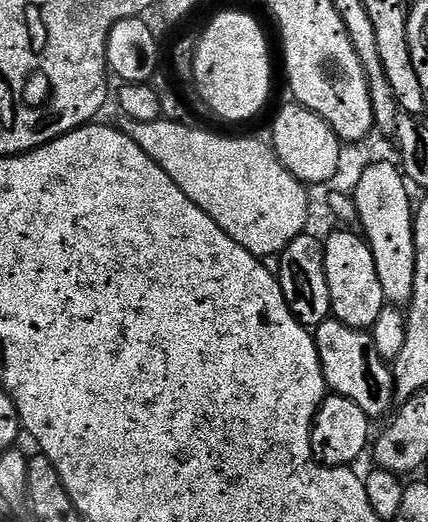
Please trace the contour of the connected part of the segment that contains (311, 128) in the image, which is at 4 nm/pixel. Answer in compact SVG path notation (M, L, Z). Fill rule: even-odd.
M289 102L286 108L277 112L273 120L273 140L271 147L276 152L279 162L300 184L312 186L312 184L328 185L334 181L339 170L340 152L343 141L311 110L304 108L302 104Z

